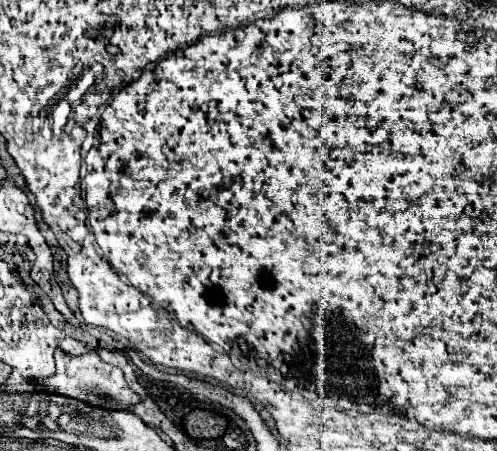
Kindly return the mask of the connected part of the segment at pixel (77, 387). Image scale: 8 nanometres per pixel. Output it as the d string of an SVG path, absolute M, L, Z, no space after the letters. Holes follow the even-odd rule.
M57 352L55 364L57 364L55 376L51 376L47 380L39 380L39 386L49 390L49 392L71 396L71 398L77 398L77 400L83 400L83 402L89 402L93 406L101 406L101 408L107 408L107 410L125 410L139 400L139 396L133 394L129 390L129 386L125 384L123 372L115 366L101 362L101 358L97 354L85 354L85 356L75 358L75 356ZM91 394L99 396L101 400L87 400L87 396L91 396Z

